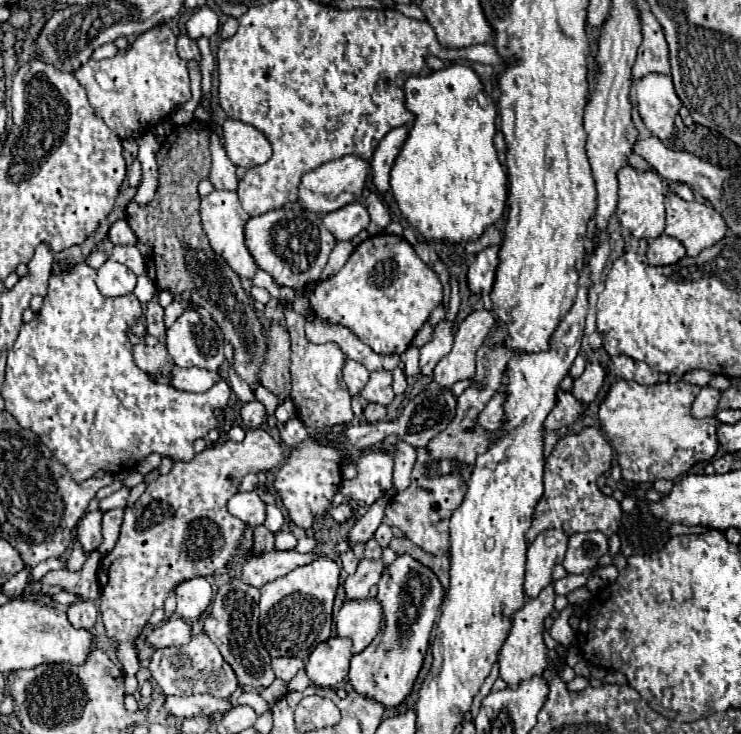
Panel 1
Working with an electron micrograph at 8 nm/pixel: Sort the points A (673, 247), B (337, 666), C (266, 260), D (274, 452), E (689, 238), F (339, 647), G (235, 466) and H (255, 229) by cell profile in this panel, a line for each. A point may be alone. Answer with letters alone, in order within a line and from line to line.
A
B F
C H
D G
E

